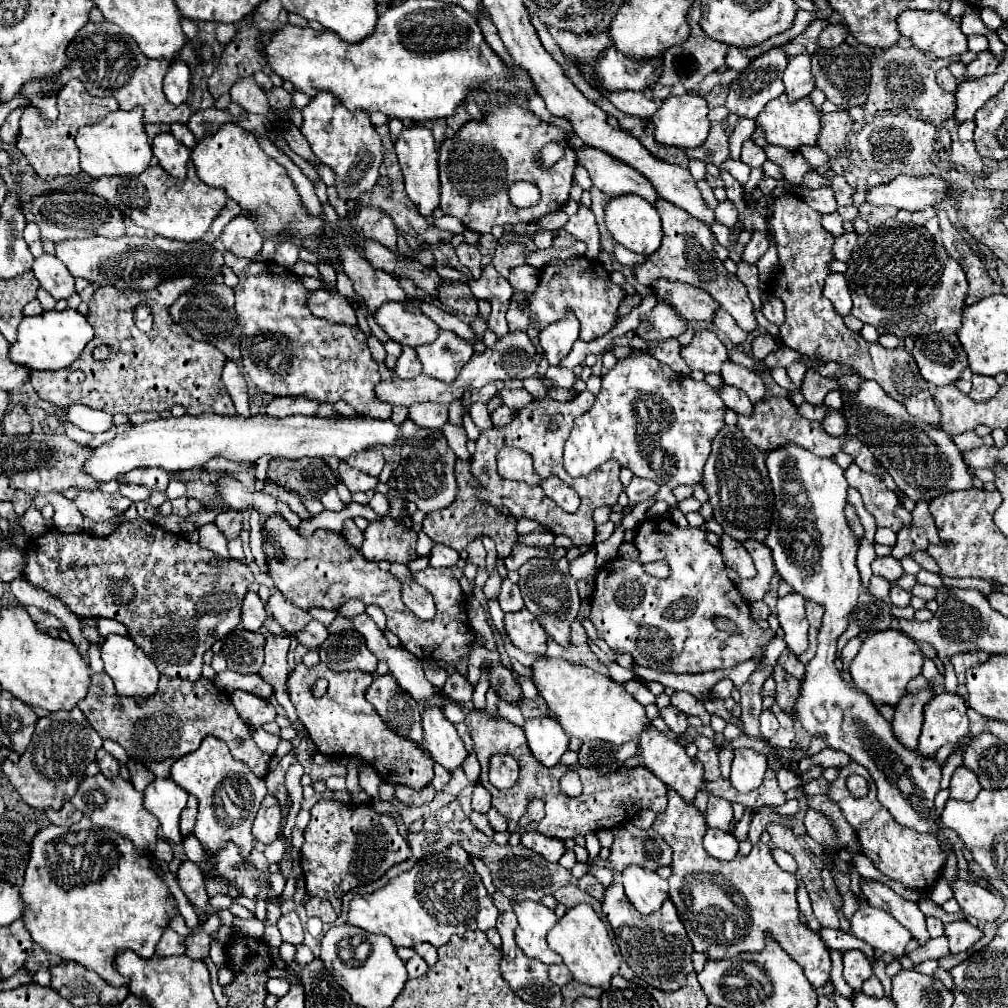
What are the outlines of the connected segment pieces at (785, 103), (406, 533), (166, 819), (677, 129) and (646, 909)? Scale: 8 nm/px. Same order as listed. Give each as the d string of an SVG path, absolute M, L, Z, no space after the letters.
M781 95L773 99L765 111L757 117L765 137L771 145L787 143L787 149L799 149L801 145L815 145L821 129L821 113L811 103L809 97L803 97L795 103Z
M393 497L389 515L365 529L361 553L365 553L365 559L375 563L409 563L417 559L415 545L417 533L411 529L411 517L401 497Z
M155 777L145 787L145 809L153 813L163 829L165 839L179 843L179 815L187 805L187 791L171 777Z
M685 93L681 97L669 97L663 101L663 105L655 111L651 117L655 125L655 141L661 145L669 147L679 147L679 149L689 149L689 147L699 147L707 139L709 133L709 117L707 117L707 101L701 95L691 95Z
M631 865L629 869L625 869L625 873L621 873L621 881L625 895L641 915L655 913L669 897L667 881L653 871Z

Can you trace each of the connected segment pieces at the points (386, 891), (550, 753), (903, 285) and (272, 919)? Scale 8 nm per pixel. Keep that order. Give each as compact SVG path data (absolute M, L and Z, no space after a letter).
M451 845L447 851L427 855L411 871L391 879L373 895L355 897L347 923L369 933L387 935L395 947L415 947L419 943L441 947L453 935L465 935L469 929L487 931L495 927L497 915L499 911L477 877L469 855L461 847Z
M549 717L527 719L523 725L523 731L531 753L545 767L557 765L561 755L567 751L569 737L565 735L565 731L555 719L549 719Z
M887 219L879 227L869 227L863 235L859 235L857 245L847 259L845 279L853 297L851 313L863 321L873 325L879 335L893 333L899 339L919 337L921 333L935 331L957 331L961 327L963 317L963 299L967 297L967 279L961 265L951 259L941 243L937 243L929 231L915 223L899 223L897 219Z
M279 897L268 899L266 901L266 909L267 909L266 922L270 925L276 925L277 921L282 915L281 906L278 903L278 901Z

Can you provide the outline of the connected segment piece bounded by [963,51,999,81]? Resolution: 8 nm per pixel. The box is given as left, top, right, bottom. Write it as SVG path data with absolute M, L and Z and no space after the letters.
M983 51L983 53L977 55L975 61L971 61L971 63L967 65L967 71L965 71L963 79L967 79L967 81L979 79L979 77L983 77L983 75L987 75L987 73L993 73L993 71L997 69L997 65L999 65L999 63L995 61L993 53L991 53L991 51Z

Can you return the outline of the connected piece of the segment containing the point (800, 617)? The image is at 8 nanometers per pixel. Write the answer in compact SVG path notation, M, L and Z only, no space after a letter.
M791 593L787 597L777 599L777 617L781 623L781 629L785 633L787 647L801 655L809 647L809 623L805 621L805 597L799 593Z

